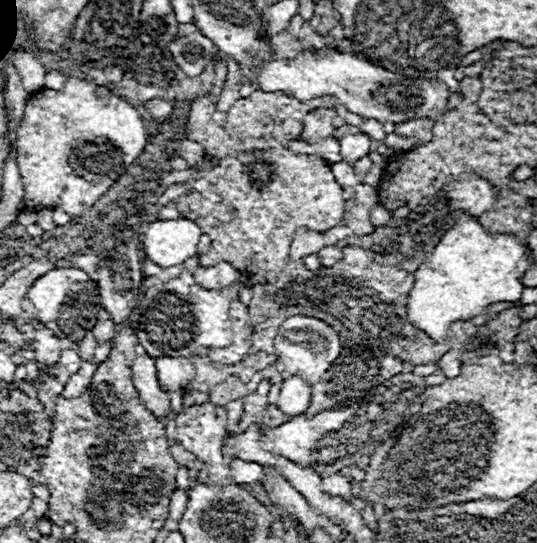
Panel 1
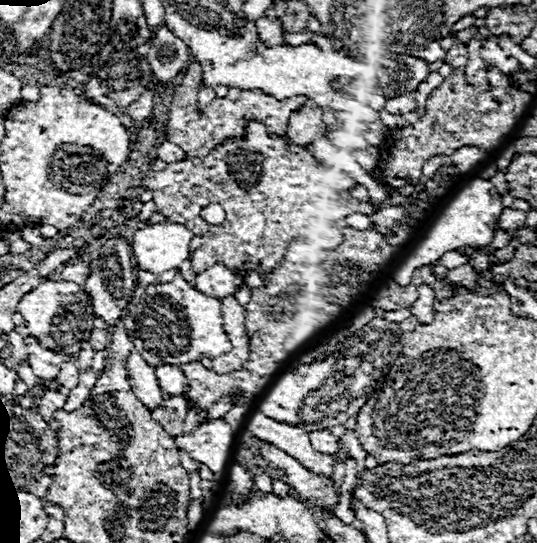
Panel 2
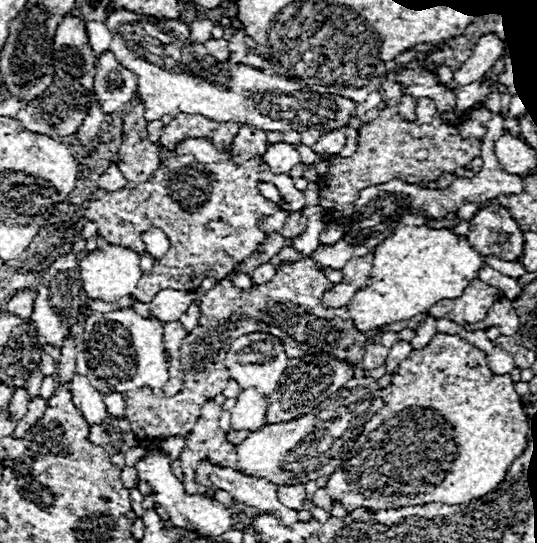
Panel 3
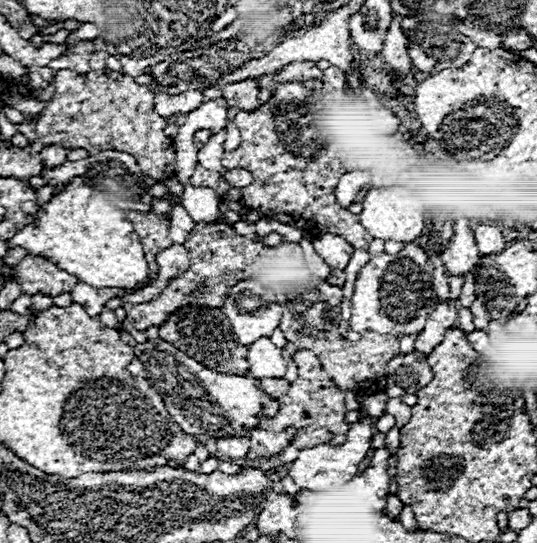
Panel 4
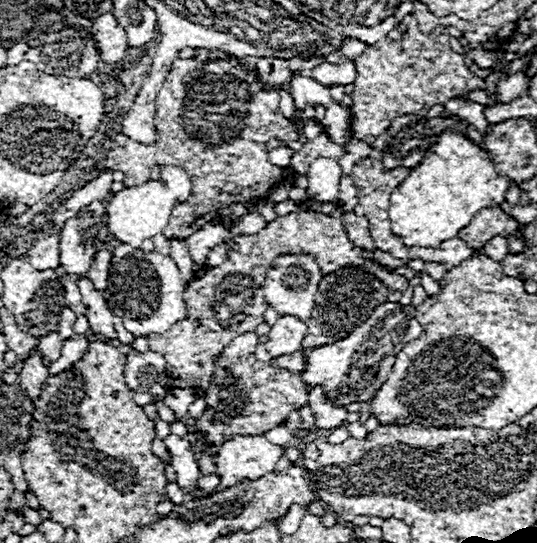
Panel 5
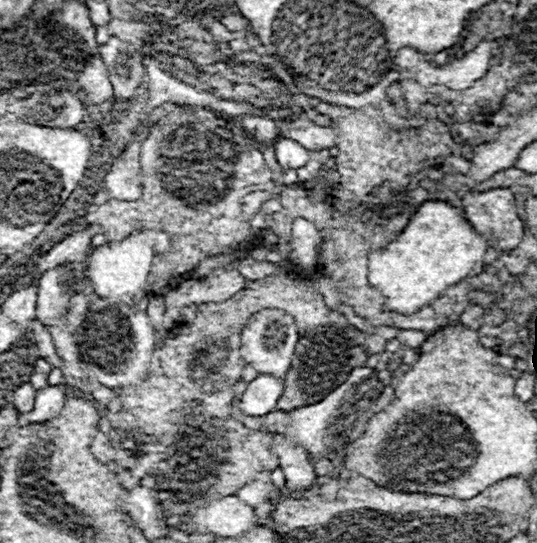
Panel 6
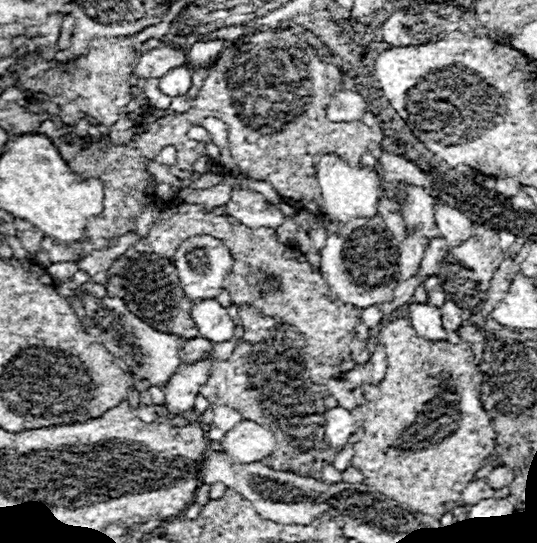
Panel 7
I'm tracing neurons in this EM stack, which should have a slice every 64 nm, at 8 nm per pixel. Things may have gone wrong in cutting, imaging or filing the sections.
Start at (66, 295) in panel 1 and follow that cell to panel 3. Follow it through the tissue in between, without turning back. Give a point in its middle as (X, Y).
(7, 346)

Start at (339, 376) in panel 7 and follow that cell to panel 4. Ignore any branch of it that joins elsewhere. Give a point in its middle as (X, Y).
(218, 257)

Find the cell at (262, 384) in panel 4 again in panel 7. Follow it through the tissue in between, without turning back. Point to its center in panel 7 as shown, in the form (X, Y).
(190, 350)

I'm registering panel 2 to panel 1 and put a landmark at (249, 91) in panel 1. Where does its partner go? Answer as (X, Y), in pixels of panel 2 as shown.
(226, 90)

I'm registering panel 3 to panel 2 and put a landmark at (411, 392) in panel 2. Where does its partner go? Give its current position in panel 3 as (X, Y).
(383, 449)

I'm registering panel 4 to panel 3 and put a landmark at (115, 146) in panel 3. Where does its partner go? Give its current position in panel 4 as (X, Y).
(376, 87)

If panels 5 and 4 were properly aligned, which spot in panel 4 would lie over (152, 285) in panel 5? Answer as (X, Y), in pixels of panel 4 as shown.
(390, 288)

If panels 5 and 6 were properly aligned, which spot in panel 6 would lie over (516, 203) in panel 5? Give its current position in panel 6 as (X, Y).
(495, 274)

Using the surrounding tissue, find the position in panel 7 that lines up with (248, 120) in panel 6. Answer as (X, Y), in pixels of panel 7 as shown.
(217, 46)

